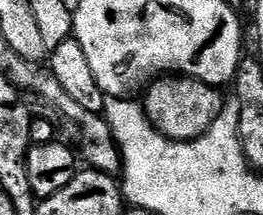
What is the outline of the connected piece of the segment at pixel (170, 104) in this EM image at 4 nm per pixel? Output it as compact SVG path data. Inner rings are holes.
M161 76L148 87L142 105L155 130L167 138L173 138L175 142L193 142L204 135L220 115L226 101L225 95L220 94L223 93L217 87L199 82L196 78Z

